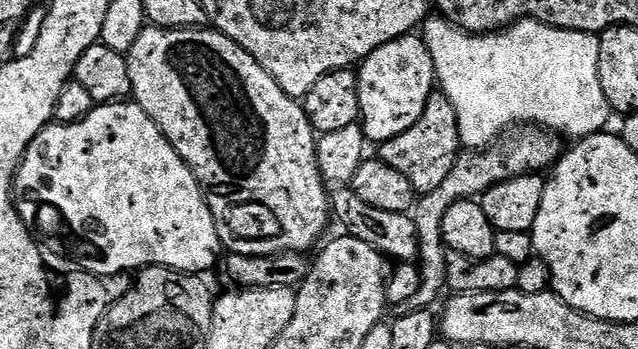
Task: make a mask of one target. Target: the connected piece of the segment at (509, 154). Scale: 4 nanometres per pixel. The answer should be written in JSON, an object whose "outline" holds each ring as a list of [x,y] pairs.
{"outline":[[[518,125],[502,133],[493,144],[483,150],[462,152],[458,156],[455,167],[451,167],[451,175],[447,175],[447,179],[443,179],[443,183],[439,183],[435,191],[424,194],[416,202],[412,218],[421,240],[419,261],[423,266],[423,280],[419,291],[415,291],[415,295],[407,303],[410,310],[433,307],[441,289],[446,288],[445,254],[447,250],[441,239],[441,232],[443,231],[443,215],[447,215],[447,210],[455,207],[455,203],[460,201],[480,198],[481,194],[486,193],[488,189],[507,179],[515,179],[528,173],[541,175],[552,170],[563,156],[561,144],[563,144],[561,134],[554,133],[552,129],[546,129],[543,125]]]}

